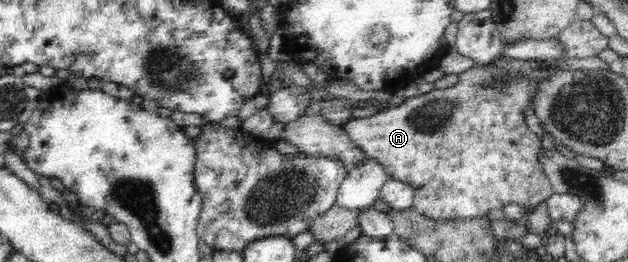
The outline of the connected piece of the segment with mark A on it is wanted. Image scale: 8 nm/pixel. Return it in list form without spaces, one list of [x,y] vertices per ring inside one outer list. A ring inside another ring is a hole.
[[[499,56],[490,64],[486,66],[479,66],[475,63],[469,70],[458,74],[457,82],[449,88],[433,89],[427,93],[421,93],[419,96],[409,97],[402,104],[393,107],[384,107],[384,109],[378,109],[377,113],[372,116],[362,119],[349,120],[343,124],[349,140],[353,143],[353,146],[361,148],[365,154],[377,161],[388,174],[390,178],[399,180],[410,184],[414,191],[414,204],[412,209],[419,212],[422,216],[432,220],[464,220],[473,219],[478,217],[487,217],[490,212],[496,209],[503,209],[507,204],[519,204],[525,206],[529,212],[535,210],[539,204],[549,200],[549,196],[553,196],[553,186],[549,182],[545,171],[541,170],[541,163],[539,163],[539,150],[541,150],[541,139],[533,133],[527,122],[525,121],[525,114],[523,110],[533,105],[535,94],[537,94],[537,82],[539,80],[545,80],[546,77],[551,76],[553,72],[557,72],[557,66],[553,66],[553,61],[550,62],[551,67],[545,68],[542,60],[517,60],[509,57]]]

